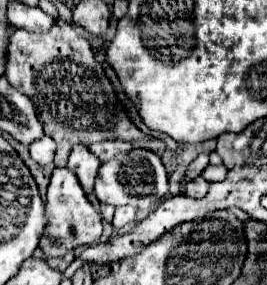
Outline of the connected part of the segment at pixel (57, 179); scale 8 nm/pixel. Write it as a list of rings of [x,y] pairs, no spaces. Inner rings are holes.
[[[56,167],[54,169],[54,173],[50,177],[46,201],[48,201],[46,203],[48,229],[44,231],[44,235],[40,239],[40,247],[44,251],[44,257],[60,257],[78,245],[100,241],[102,217],[100,217],[100,213],[96,213],[92,203],[86,199],[84,191],[78,183],[78,177],[68,167],[62,167],[62,169]]]

